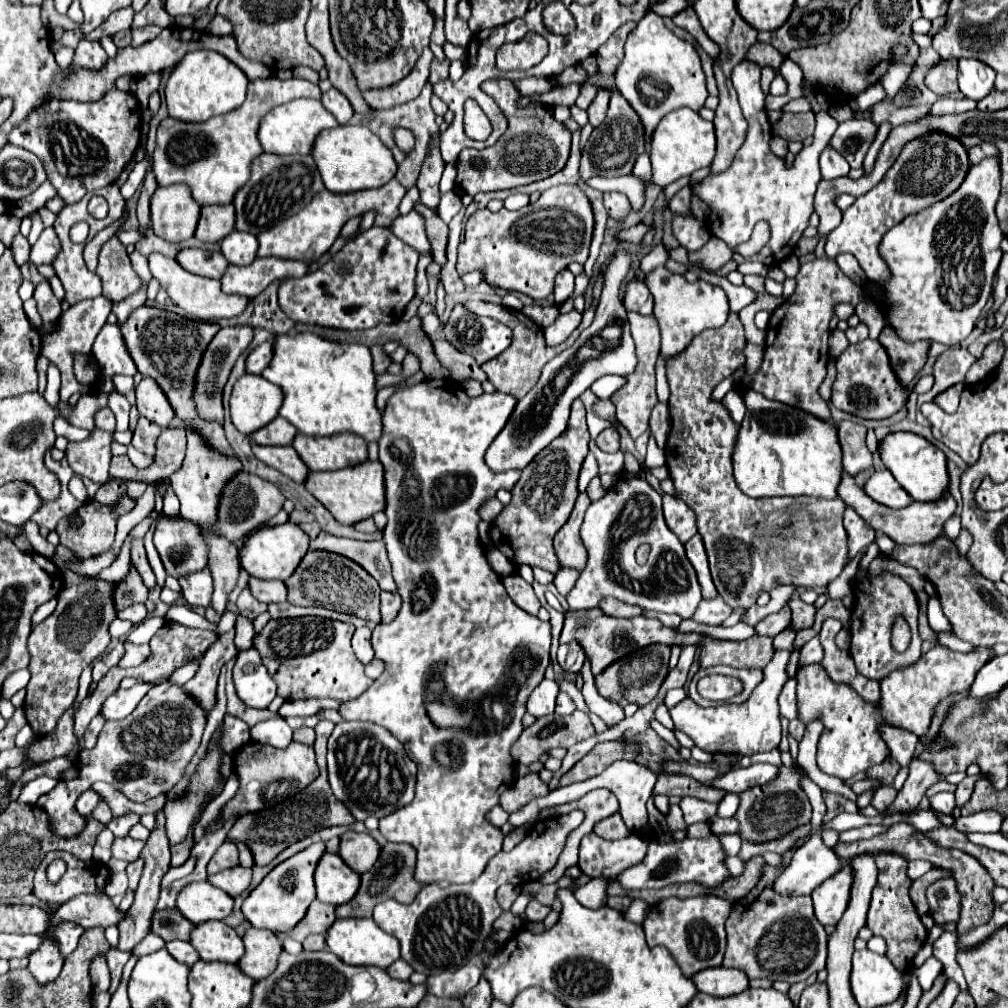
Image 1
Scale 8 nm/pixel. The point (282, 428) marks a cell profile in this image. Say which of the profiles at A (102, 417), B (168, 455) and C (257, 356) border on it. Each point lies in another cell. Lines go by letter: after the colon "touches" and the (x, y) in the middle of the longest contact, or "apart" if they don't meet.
A: apart
B: apart
C: apart

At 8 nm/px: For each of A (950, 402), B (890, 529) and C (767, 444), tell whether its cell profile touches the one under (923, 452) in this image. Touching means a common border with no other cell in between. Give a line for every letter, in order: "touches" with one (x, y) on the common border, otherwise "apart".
A: apart
B: touches (931, 502)
C: apart

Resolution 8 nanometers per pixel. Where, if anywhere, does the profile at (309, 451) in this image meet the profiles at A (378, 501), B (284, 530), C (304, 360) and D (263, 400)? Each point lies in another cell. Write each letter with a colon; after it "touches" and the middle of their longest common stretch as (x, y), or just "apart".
A: touches (340, 469)
B: apart
C: touches (333, 435)
D: apart

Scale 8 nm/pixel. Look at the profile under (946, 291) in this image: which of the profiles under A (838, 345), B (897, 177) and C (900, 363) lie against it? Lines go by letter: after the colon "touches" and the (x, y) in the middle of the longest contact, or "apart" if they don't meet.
A: apart
B: touches (907, 216)
C: touches (904, 338)

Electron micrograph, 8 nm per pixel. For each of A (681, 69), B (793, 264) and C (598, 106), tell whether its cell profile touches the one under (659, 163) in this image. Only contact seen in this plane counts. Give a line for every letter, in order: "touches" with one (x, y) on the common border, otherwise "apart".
A: touches (666, 116)
B: apart
C: apart

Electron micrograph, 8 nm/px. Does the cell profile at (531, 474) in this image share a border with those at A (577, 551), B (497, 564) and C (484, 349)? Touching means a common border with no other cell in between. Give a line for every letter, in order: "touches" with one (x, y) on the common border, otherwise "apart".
A: touches (559, 529)
B: touches (506, 555)
C: apart

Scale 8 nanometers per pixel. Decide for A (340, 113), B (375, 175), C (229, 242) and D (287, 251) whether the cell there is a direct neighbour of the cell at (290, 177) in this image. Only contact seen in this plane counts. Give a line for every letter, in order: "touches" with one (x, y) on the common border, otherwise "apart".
A: apart
B: touches (318, 171)
C: touches (245, 233)
D: touches (292, 214)

